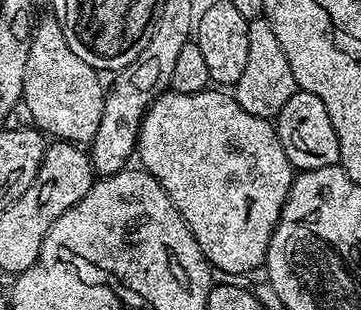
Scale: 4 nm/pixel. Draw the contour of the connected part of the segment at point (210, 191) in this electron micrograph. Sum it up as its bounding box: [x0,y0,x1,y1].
[135,87,295,273]

